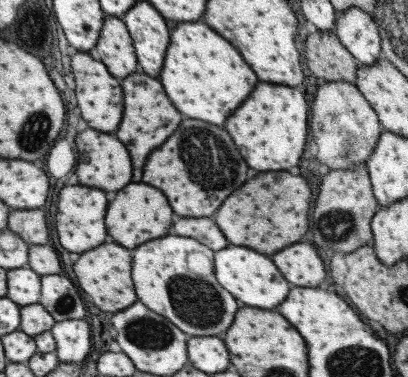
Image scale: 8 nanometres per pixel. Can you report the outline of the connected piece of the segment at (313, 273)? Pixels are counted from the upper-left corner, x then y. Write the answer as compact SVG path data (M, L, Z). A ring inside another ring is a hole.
M295 243L273 257L279 273L297 287L317 287L325 277L325 267L311 243Z

